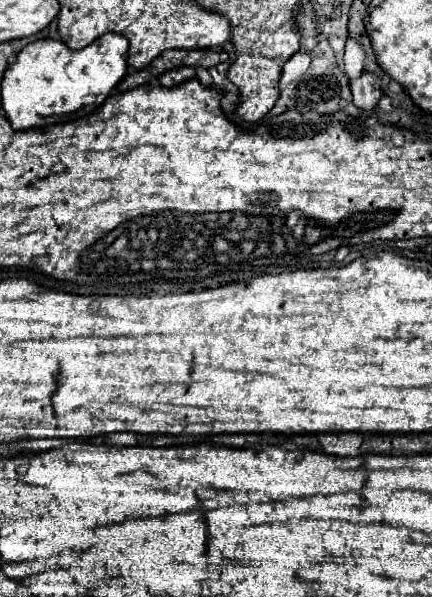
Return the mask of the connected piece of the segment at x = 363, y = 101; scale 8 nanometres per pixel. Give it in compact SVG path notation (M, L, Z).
M362 74L358 80L350 82L350 90L354 96L354 104L360 110L374 110L378 106L378 100L382 98L380 80L374 74Z

